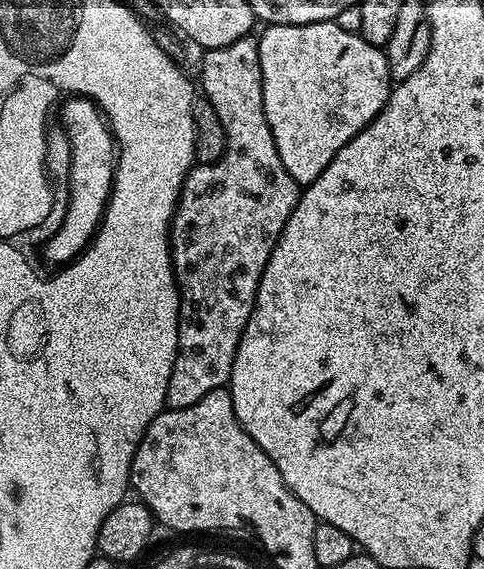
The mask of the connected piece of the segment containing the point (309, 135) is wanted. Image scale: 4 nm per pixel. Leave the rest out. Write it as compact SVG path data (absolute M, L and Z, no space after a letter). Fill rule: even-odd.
M336 21L307 25L274 23L264 30L257 44L267 125L273 130L275 149L279 149L283 169L291 173L297 184L308 185L331 165L335 153L339 153L351 137L361 132L384 109L391 90L389 62L382 48L371 45L356 31L339 29Z

